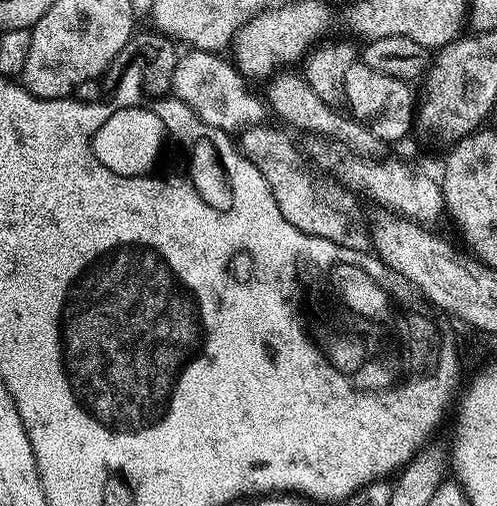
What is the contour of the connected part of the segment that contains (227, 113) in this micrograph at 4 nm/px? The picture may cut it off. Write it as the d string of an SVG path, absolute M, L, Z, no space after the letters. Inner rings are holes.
M189 50L181 54L175 66L172 82L173 96L189 107L191 114L196 115L204 124L226 131L239 133L246 128L261 126L268 117L265 102L250 91L245 76L233 63L222 59L217 52ZM244 78L244 79L243 79Z

